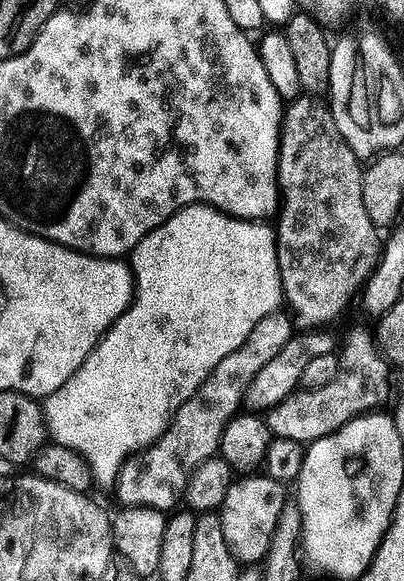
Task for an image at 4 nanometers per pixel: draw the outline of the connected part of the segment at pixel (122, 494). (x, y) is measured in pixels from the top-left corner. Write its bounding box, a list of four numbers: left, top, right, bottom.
[115,311,294,513]

